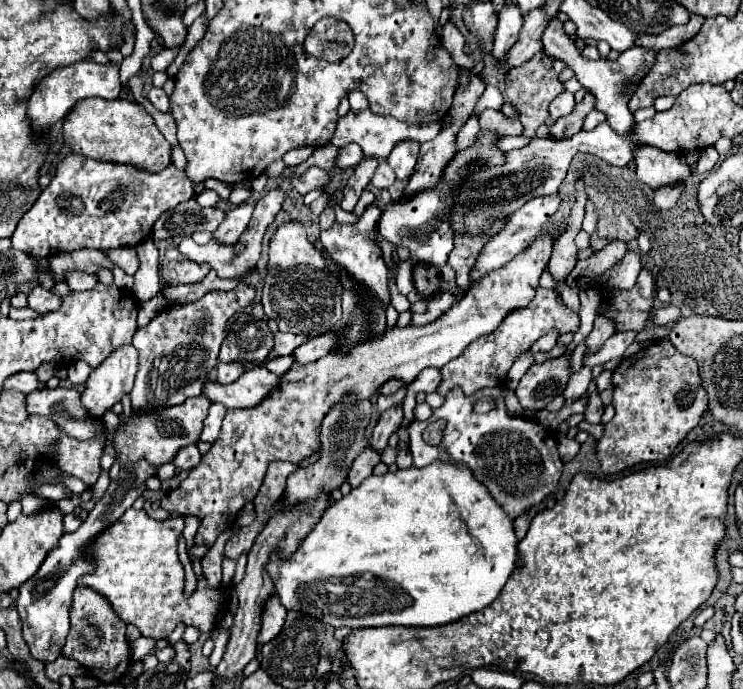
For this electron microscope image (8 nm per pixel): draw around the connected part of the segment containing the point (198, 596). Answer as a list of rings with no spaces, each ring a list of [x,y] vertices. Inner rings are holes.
[[[133,507],[127,509],[125,515],[121,517],[121,521],[117,521],[107,531],[103,531],[97,537],[97,541],[91,545],[91,555],[93,555],[91,559],[97,565],[95,565],[95,571],[91,575],[85,575],[85,577],[79,579],[79,585],[89,585],[91,589],[105,595],[109,599],[109,603],[113,605],[115,613],[125,623],[133,623],[135,627],[139,627],[145,637],[167,639],[179,623],[193,625],[201,633],[211,633],[217,627],[221,611],[225,613],[225,609],[229,609],[231,583],[227,585],[227,593],[225,593],[223,587],[209,587],[207,581],[201,579],[197,583],[195,593],[185,597],[185,593],[183,593],[185,571],[183,571],[183,565],[181,565],[179,553],[177,553],[177,543],[179,543],[179,537],[183,533],[183,527],[185,527],[185,517],[183,515],[171,517],[171,519],[165,519],[165,521],[155,521],[143,509],[141,511],[137,511]]]

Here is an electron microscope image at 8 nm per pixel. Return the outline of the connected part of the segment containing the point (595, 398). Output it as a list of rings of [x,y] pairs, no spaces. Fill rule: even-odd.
[[[599,391],[589,393],[589,401],[587,401],[587,411],[585,411],[585,421],[589,423],[601,423],[601,415],[603,415],[603,403],[599,397]]]

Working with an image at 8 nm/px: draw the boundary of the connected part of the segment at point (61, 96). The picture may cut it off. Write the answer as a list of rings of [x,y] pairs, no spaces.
[[[81,61],[63,69],[53,71],[49,77],[45,77],[33,91],[29,99],[29,119],[33,121],[35,131],[49,131],[59,119],[65,117],[69,109],[73,109],[81,99],[87,97],[101,97],[101,99],[117,99],[121,91],[119,81],[119,65],[99,65],[95,61]]]

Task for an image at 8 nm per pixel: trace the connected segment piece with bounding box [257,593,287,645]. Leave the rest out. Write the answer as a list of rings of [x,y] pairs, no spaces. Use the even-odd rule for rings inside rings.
[[[273,593],[269,597],[269,601],[265,601],[265,605],[263,605],[262,625],[257,643],[263,645],[267,641],[271,641],[273,637],[277,637],[283,629],[286,616],[287,610],[279,603],[277,593]]]

